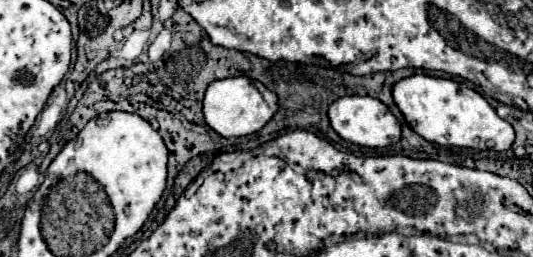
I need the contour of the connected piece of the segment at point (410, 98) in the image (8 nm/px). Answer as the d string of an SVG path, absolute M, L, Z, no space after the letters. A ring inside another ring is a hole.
M412 75L394 85L394 103L402 111L408 125L426 141L436 145L494 149L506 151L514 143L514 129L508 121L500 119L490 103L474 89L444 77Z

